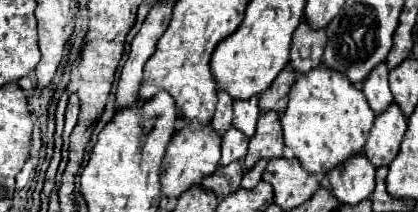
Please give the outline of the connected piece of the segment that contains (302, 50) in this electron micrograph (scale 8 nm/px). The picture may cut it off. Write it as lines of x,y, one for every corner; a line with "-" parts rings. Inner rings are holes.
305,20
301,26
297,26
293,34
293,46
291,46
291,66
295,72
309,72
311,68
321,64
323,50
325,50
325,28
315,30

